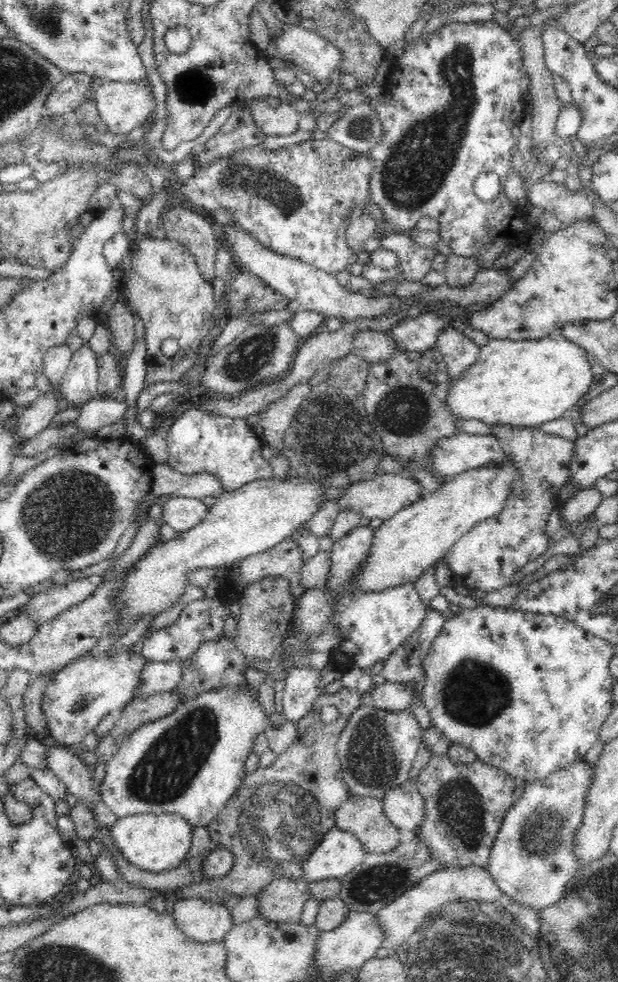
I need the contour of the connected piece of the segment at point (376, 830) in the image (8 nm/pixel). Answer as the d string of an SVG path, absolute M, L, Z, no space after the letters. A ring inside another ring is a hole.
M350 794L335 812L335 824L350 831L367 853L385 853L400 843L396 828L383 811L383 798Z

